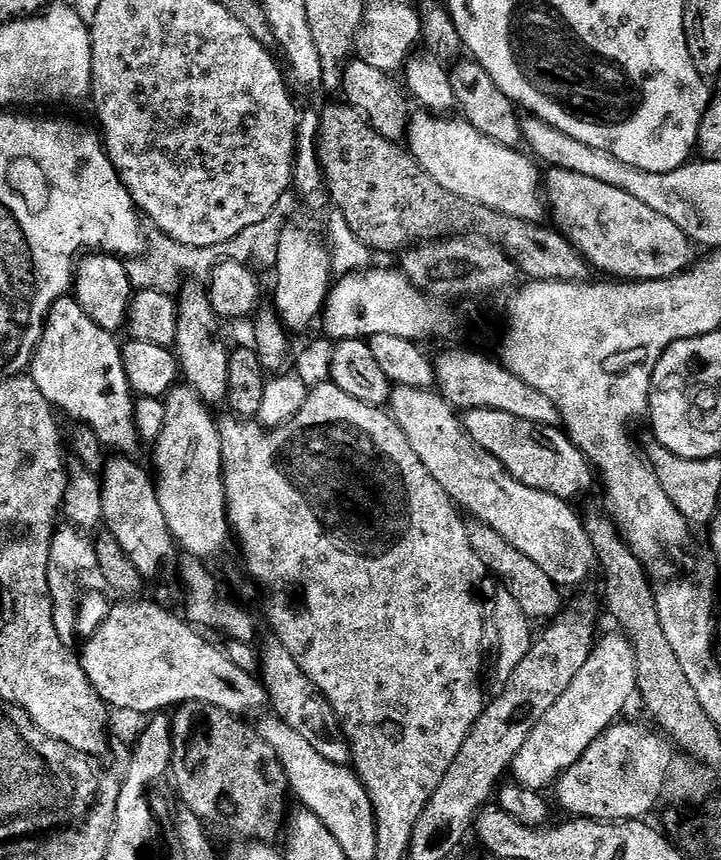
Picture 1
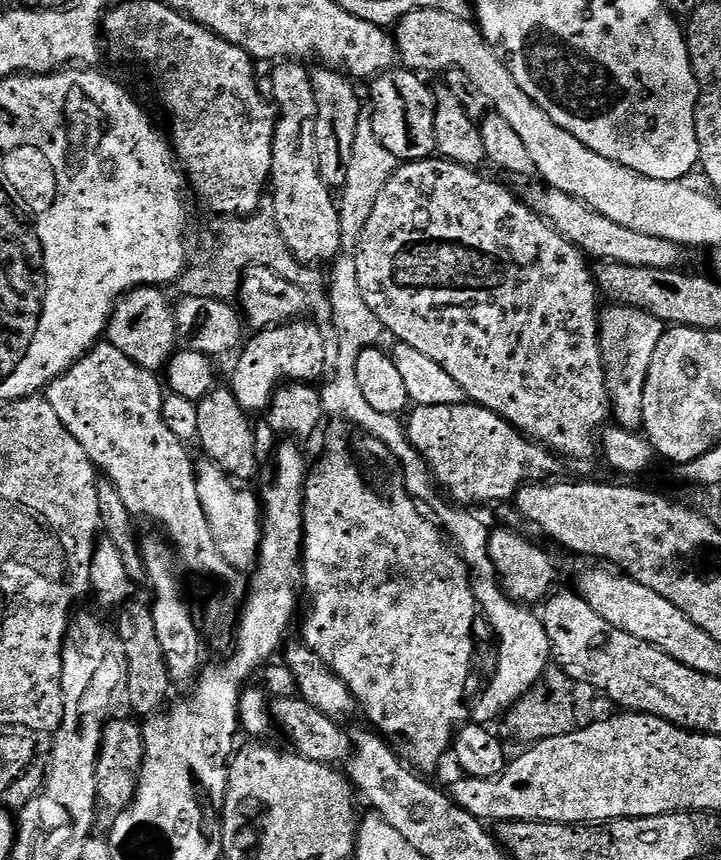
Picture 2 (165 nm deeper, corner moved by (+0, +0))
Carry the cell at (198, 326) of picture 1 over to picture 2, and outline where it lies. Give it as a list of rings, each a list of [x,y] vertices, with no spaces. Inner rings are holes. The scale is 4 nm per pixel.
[[[231,387],[213,388],[205,400],[196,404],[196,409],[198,410],[196,440],[204,447],[204,452],[208,455],[205,457],[237,481],[248,482],[248,479],[258,471],[254,450],[254,424],[249,413],[245,412],[242,406],[238,406]]]

